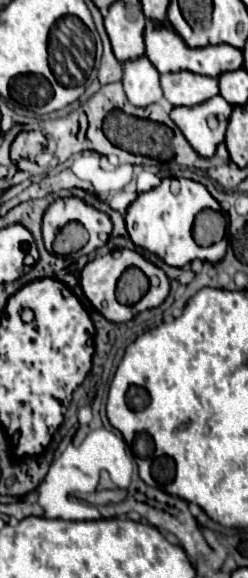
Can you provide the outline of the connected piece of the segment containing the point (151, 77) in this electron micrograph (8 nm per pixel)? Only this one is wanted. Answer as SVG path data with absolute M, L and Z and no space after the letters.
M146 56L124 62L124 92L128 102L140 108L156 104L162 100L162 88L158 84L158 70L150 64Z

